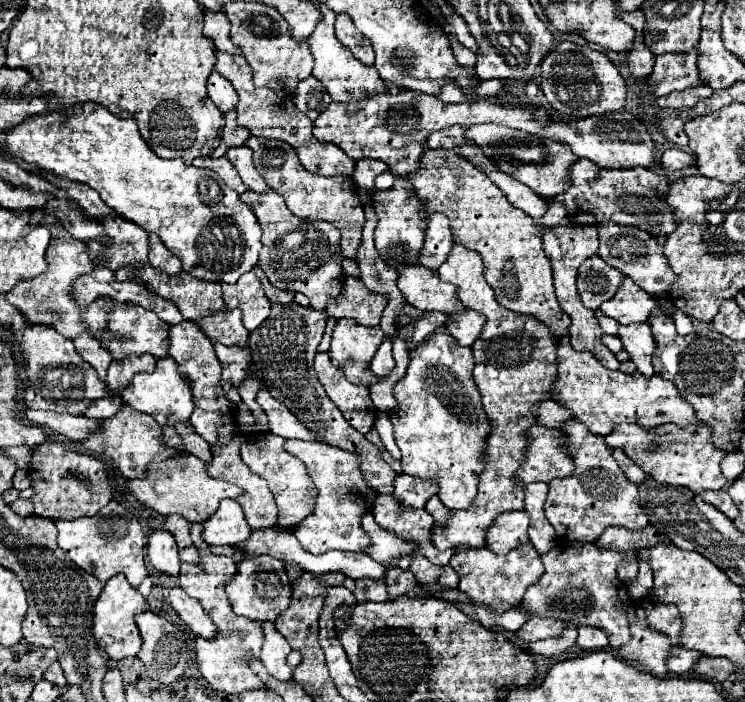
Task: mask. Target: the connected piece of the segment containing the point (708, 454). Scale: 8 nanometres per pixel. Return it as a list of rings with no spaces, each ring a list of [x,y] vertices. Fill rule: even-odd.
[[[673,423],[659,425],[653,431],[647,431],[639,425],[619,425],[611,435],[605,437],[605,443],[613,447],[621,447],[649,477],[657,483],[667,485],[683,485],[689,487],[693,493],[703,491],[719,491],[727,485],[725,475],[719,469],[725,451],[717,449],[711,441],[713,431],[707,423],[677,427]]]

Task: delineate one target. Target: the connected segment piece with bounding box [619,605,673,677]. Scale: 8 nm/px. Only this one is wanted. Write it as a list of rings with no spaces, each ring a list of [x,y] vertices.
[[[641,605],[629,607],[629,627],[631,627],[631,641],[619,649],[623,659],[639,661],[649,673],[657,677],[667,675],[667,655],[671,651],[671,643],[667,635],[653,631],[647,625],[645,611]]]

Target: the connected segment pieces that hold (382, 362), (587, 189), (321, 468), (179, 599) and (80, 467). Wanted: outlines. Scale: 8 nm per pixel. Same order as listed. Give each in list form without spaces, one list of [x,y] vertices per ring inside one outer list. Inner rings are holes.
[[[385,337],[381,347],[377,349],[373,361],[371,361],[371,371],[377,375],[377,377],[387,377],[395,367],[395,359],[391,355],[391,339]]]
[[[577,159],[577,163],[573,163],[569,171],[571,171],[573,185],[569,187],[569,191],[557,195],[557,201],[567,205],[567,219],[569,219],[569,223],[597,225],[597,223],[603,223],[605,219],[613,219],[613,223],[621,223],[623,227],[631,225],[631,227],[637,227],[637,229],[645,229],[647,233],[651,233],[655,237],[657,235],[667,237],[667,235],[671,235],[677,229],[677,215],[671,211],[671,207],[667,203],[669,181],[667,181],[665,175],[659,175],[653,169],[641,169],[641,167],[625,169],[625,171],[623,169],[603,169],[603,167],[597,167],[589,159]],[[657,189],[663,195],[655,195]]]
[[[287,439],[285,449],[305,463],[307,473],[319,489],[315,513],[305,517],[303,523],[293,529],[301,547],[305,547],[313,555],[321,555],[327,549],[365,553],[371,545],[371,539],[361,527],[361,515],[373,509],[377,493],[369,487],[369,483],[365,483],[365,475],[361,473],[361,457],[327,443],[305,443],[299,439]]]
[[[173,587],[169,591],[169,597],[171,597],[171,607],[177,611],[177,615],[195,635],[205,639],[212,639],[216,636],[216,626],[211,623],[210,617],[197,599],[189,597],[181,587]]]
[[[43,443],[33,449],[33,459],[29,465],[29,475],[33,481],[35,497],[31,499],[35,505],[35,515],[45,519],[75,519],[83,515],[95,515],[101,507],[105,507],[111,497],[111,485],[105,471],[103,461],[91,455],[79,455],[67,451],[61,443]]]

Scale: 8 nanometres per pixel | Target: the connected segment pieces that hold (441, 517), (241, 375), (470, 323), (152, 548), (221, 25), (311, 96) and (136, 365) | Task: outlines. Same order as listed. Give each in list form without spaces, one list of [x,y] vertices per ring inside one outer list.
[[[431,497],[429,501],[427,501],[427,513],[431,513],[433,515],[433,519],[435,519],[435,527],[441,527],[441,525],[445,525],[447,523],[447,519],[449,519],[449,509],[441,503],[441,499],[437,499],[437,497]]]
[[[221,343],[215,345],[215,353],[221,361],[223,367],[223,375],[221,375],[221,387],[225,391],[225,397],[233,403],[239,403],[239,385],[245,379],[245,375],[249,373],[251,367],[251,351],[247,347],[225,347]]]
[[[467,309],[461,313],[451,313],[445,327],[461,345],[471,347],[475,343],[475,339],[481,335],[481,327],[485,327],[485,315],[481,315],[473,309]]]
[[[155,529],[149,537],[149,545],[147,545],[147,557],[149,563],[161,571],[161,573],[169,573],[169,575],[177,575],[181,561],[179,561],[179,551],[177,551],[177,543],[173,539],[173,535],[169,535],[169,531],[165,529]]]
[[[219,11],[219,13],[205,13],[203,33],[213,39],[215,49],[225,51],[225,53],[241,55],[237,51],[237,47],[233,47],[233,41],[229,41],[229,19],[227,19],[227,15],[223,11]]]
[[[307,77],[303,83],[299,83],[293,95],[293,103],[301,113],[315,121],[317,115],[331,103],[331,97],[315,77]]]
[[[149,353],[145,355],[131,355],[123,361],[113,361],[109,365],[109,371],[107,371],[107,387],[111,391],[117,391],[117,389],[123,389],[129,379],[133,379],[133,375],[145,371],[145,373],[152,373],[155,370],[155,363],[157,359]]]

